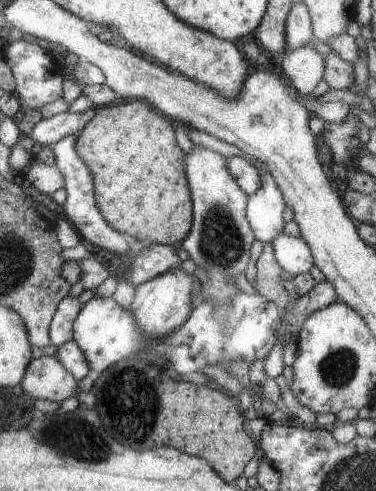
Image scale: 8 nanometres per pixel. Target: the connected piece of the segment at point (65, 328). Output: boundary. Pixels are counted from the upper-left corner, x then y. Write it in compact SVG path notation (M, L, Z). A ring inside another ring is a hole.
M65 296L59 302L50 323L50 343L59 347L72 339L73 323L81 308L82 303L79 298Z

